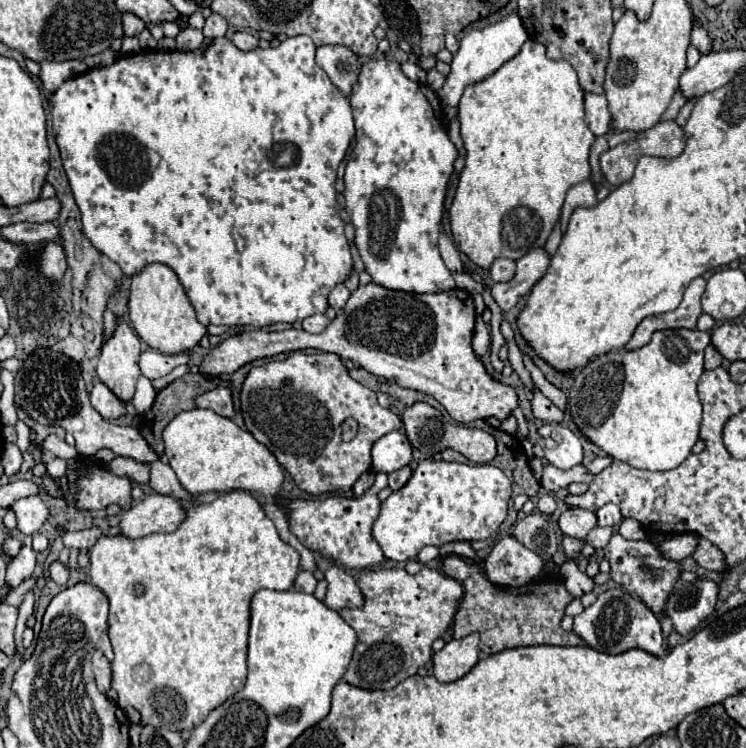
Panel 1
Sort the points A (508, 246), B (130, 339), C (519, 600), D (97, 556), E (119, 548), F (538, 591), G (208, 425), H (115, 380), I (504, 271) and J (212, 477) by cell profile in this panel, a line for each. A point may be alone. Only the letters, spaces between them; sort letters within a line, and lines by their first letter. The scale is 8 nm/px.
A
B H
C F
D E
G J
I

